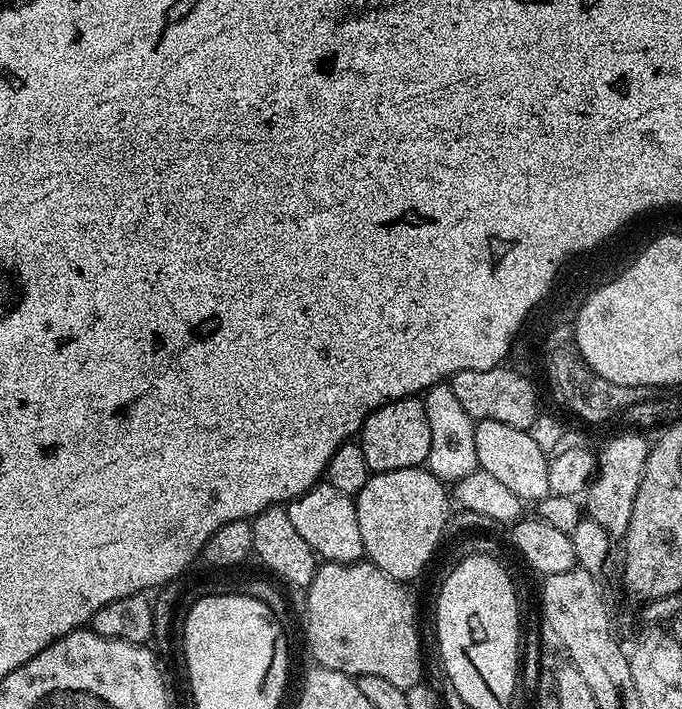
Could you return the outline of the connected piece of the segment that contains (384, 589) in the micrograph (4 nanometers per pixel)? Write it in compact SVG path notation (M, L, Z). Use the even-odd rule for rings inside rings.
M321 563L308 584L304 600L304 636L317 665L345 672L353 678L374 674L405 690L421 683L424 660L420 657L420 628L416 625L416 600L408 593L407 583L390 578L376 564Z

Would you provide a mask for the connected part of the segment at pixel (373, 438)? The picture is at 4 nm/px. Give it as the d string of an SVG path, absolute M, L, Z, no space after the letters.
M407 396L401 400L392 400L380 408L374 409L364 419L363 426L360 427L358 443L362 454L366 454L366 466L369 473L421 467L430 454L430 421L426 419L423 399L416 396Z

